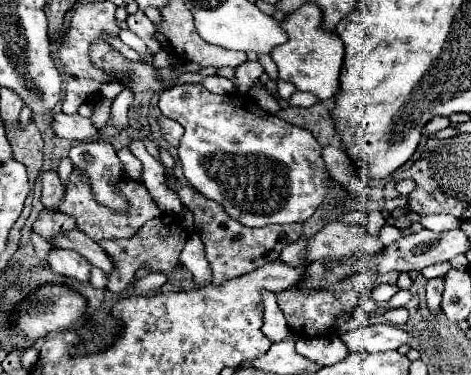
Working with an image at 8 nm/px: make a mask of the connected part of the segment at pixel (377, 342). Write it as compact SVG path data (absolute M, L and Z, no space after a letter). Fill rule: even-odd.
M387 322L355 328L347 334L341 334L341 338L345 340L349 352L357 354L377 354L397 350L401 344L409 344L409 334Z

